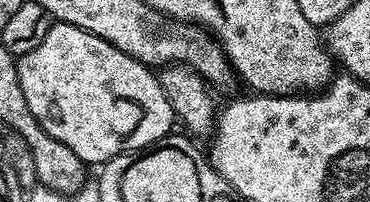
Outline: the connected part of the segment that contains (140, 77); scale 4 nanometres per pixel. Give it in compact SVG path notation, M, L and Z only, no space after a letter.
M62 21L50 24L47 35L43 35L43 43L39 43L39 47L27 51L27 55L19 58L17 74L19 75L19 87L23 87L23 99L27 99L27 107L31 107L31 115L35 115L35 119L39 119L39 127L43 127L43 131L47 131L47 135L51 135L51 139L59 139L59 143L67 143L67 147L71 147L71 151L75 151L75 155L79 155L79 159L89 167L93 167L93 165L100 167L120 153L132 153L135 149L145 149L149 145L155 144L156 141L162 141L164 137L170 136L172 129L169 128L175 125L171 103L167 103L167 95L163 95L163 87L157 82L157 73L150 66L119 51L119 47L107 43L107 39L99 39L99 35L91 35L91 31L83 31L79 27Z

